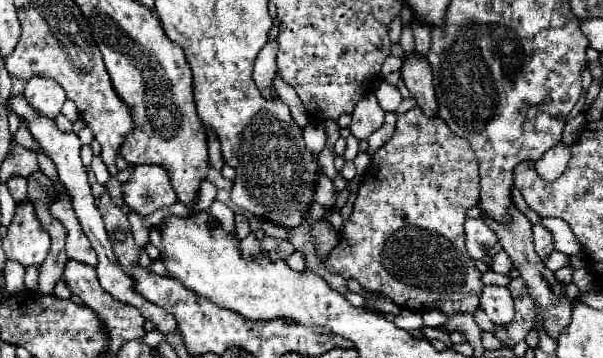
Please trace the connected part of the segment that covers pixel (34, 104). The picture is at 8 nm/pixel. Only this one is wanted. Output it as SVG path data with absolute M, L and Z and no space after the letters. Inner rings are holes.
M49 78L29 80L23 96L39 116L47 116L47 118L55 118L61 112L63 102L67 100L65 90L55 80Z

